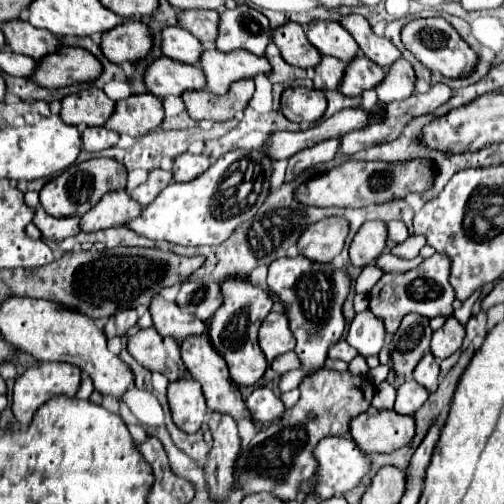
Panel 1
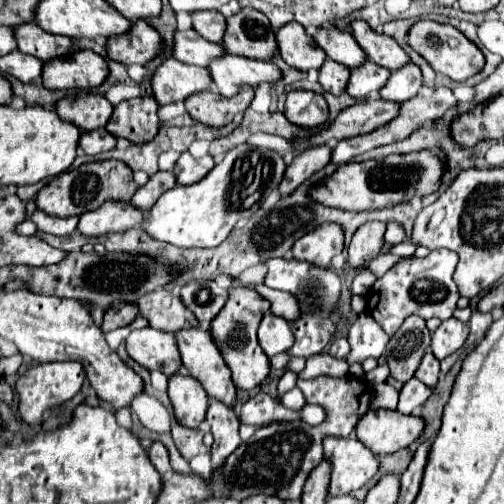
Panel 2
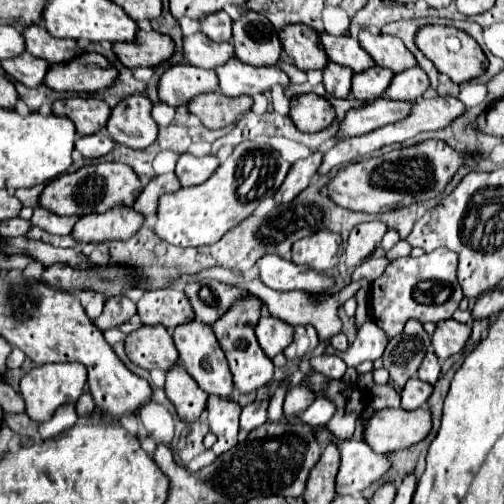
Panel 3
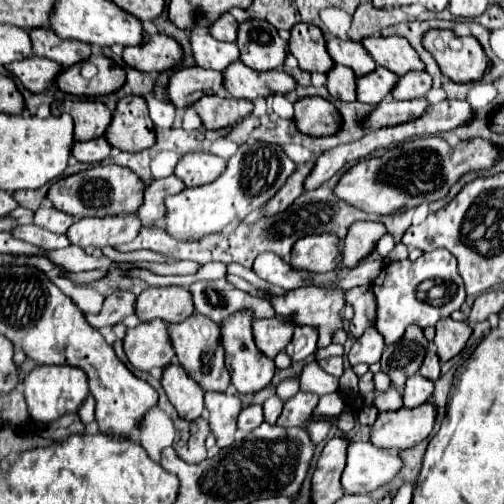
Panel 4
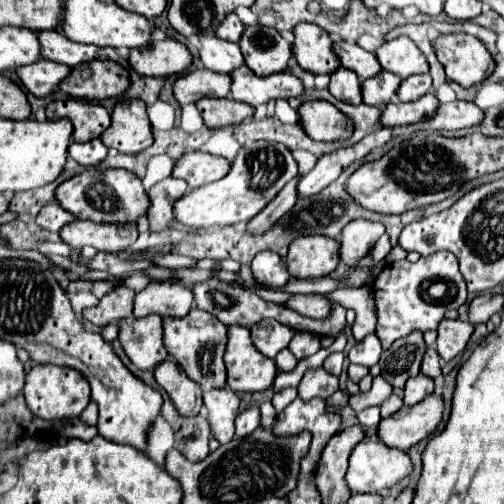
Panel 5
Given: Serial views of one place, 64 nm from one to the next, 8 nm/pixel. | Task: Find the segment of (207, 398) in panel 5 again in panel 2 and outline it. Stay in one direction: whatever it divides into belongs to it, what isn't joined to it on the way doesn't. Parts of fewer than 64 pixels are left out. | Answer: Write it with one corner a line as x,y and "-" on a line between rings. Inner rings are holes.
210,400
206,420
214,436
212,468
218,468
224,462
224,458
240,446
240,436
238,436
240,420
234,408
228,404
222,404
220,400

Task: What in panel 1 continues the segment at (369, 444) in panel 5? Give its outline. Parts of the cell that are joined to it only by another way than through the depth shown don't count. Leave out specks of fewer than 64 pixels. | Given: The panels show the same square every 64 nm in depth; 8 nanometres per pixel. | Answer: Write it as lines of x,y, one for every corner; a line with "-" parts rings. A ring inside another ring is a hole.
346,436
322,438
320,444
316,446
316,458
318,458
318,468
316,468
314,476
308,482
302,484
300,498
304,498
310,490
314,490
320,500
326,500
326,498
332,498
332,496
342,496
344,492
348,492
348,490
356,488
358,484
362,484
364,476
372,468
372,462
360,450
360,446
352,438
346,438

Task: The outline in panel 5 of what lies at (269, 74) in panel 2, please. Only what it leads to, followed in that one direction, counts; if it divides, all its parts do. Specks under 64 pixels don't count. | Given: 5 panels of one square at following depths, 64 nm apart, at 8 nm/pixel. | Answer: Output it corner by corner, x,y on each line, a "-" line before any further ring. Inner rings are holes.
236,68
232,76
232,92
230,96
238,102
246,102
250,106
268,104
270,100
290,100
304,92
304,84
290,72
280,72
276,76
260,78
250,68

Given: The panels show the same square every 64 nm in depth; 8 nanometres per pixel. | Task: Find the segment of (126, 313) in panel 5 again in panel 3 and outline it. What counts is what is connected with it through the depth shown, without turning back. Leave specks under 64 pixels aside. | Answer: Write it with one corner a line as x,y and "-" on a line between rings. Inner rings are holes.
126,294
112,296
106,300
102,314
94,320
94,326
100,330
116,328
116,326
124,324
134,314
136,314
136,302
134,300
130,300

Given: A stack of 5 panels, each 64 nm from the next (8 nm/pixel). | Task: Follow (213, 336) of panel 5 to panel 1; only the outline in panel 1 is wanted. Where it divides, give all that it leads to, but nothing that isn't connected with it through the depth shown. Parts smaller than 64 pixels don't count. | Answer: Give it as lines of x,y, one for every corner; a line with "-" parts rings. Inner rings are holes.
198,334
198,336
186,336
180,342
180,350
182,350
182,360
186,364
186,370
190,372
190,376
194,380
198,380
202,384
204,390
204,398
210,410
216,412
224,412
234,416
234,420
238,418
248,418
248,410
244,408
244,400
240,396
240,390
236,384
232,384
228,366
224,362
224,358
216,352
216,348
210,344
210,338
206,334

